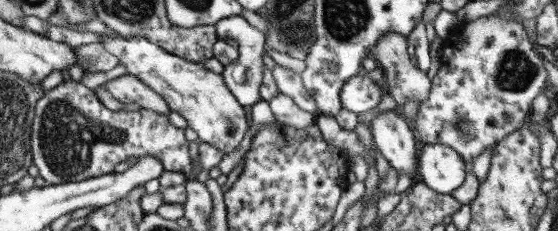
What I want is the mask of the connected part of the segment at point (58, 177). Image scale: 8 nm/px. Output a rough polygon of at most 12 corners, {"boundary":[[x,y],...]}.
{"boundary":[[73,79],[32,108],[30,153],[51,185],[148,154],[193,171],[183,129],[108,110]]}

